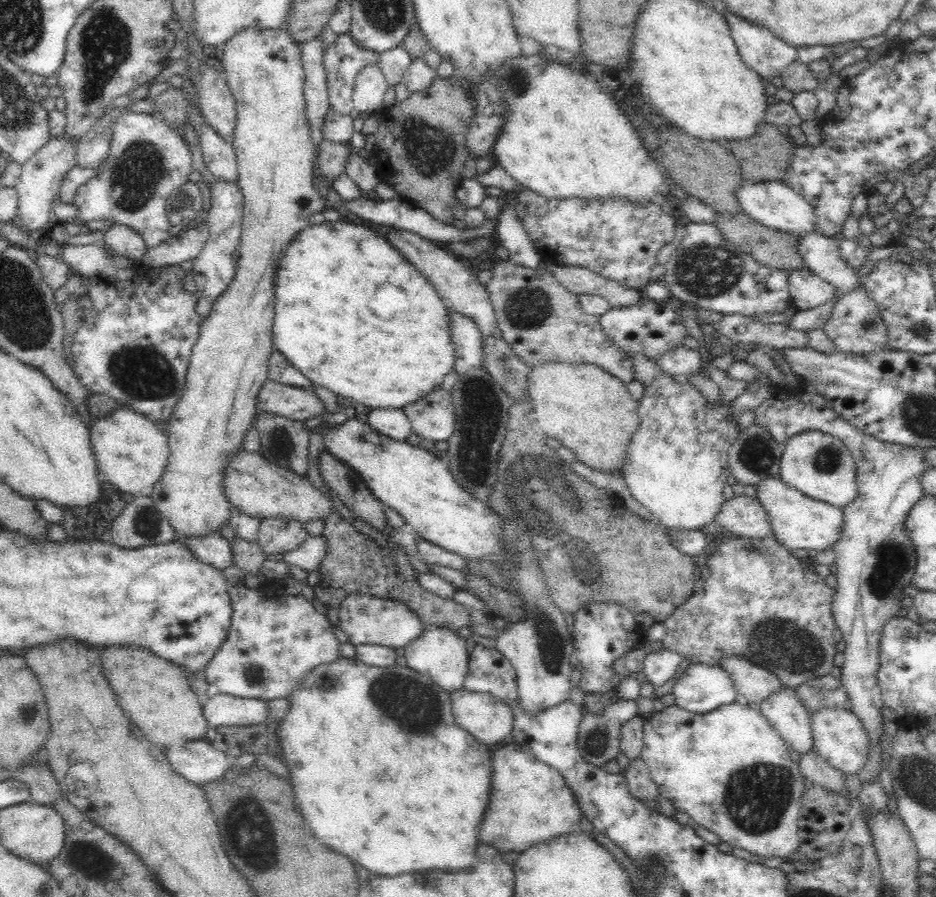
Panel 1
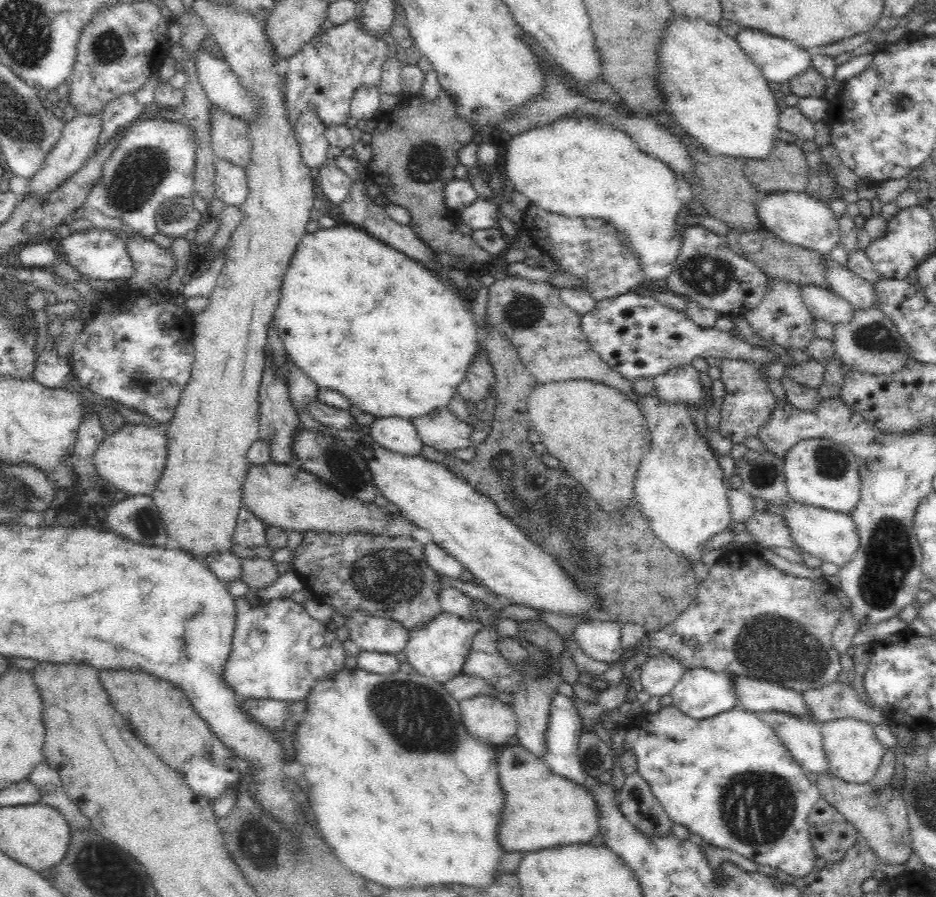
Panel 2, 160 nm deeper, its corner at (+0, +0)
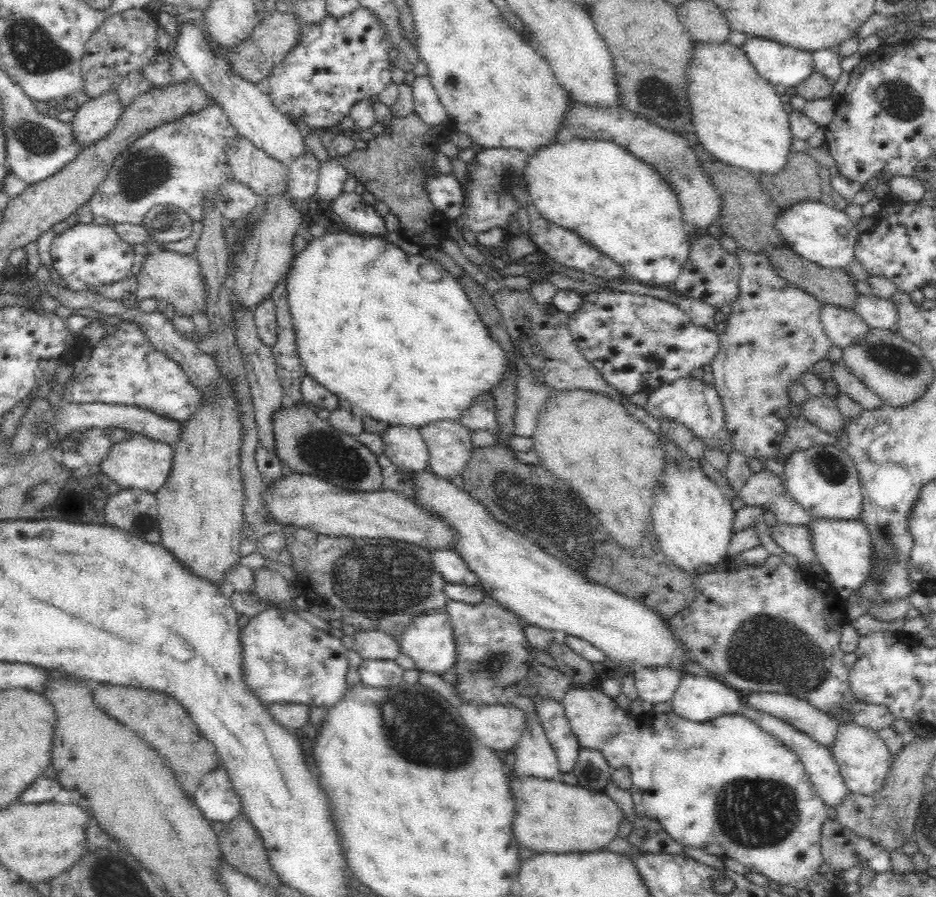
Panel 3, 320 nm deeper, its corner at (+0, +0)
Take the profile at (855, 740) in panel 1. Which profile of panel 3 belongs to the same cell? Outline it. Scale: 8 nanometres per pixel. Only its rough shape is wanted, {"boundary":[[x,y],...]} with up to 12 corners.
{"boundary":[[839,725],[832,753],[852,794],[884,788],[892,753],[875,730]]}

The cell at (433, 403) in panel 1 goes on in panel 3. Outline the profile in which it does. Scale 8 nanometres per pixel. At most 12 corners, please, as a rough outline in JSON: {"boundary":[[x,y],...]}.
{"boundary":[[459,421],[419,429],[429,470],[460,484],[474,448]]}

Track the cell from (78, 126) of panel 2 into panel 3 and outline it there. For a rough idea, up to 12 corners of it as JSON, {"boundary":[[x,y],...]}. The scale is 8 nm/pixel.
{"boundary":[[117,91],[76,109],[71,122],[82,147],[104,138],[124,106]]}

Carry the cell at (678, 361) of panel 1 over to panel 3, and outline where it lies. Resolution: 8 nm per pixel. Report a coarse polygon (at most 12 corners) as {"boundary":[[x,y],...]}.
{"boundary":[[691,376],[649,392],[644,410],[683,424],[704,450],[734,451],[722,398]]}

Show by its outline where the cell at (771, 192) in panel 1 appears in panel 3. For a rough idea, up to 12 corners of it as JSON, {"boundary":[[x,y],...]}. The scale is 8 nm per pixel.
{"boundary":[[807,200],[780,211],[786,246],[848,273],[860,232],[843,210]]}

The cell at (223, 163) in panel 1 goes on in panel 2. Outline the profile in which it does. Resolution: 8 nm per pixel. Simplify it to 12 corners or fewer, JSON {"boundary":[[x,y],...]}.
{"boundary":[[214,159],[215,198],[238,207],[249,195],[246,171]]}

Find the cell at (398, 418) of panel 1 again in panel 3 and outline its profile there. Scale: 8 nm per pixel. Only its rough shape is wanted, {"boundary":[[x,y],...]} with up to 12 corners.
{"boundary":[[392,426],[379,434],[398,470],[429,470],[418,427]]}

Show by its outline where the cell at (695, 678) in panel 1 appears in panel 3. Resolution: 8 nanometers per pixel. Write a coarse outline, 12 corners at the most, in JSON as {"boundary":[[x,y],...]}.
{"boundary":[[683,675],[672,712],[706,722],[744,695],[716,677]]}

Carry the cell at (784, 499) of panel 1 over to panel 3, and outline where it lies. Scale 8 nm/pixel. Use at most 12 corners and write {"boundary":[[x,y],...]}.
{"boundary":[[812,519],[819,564],[848,599],[873,574],[860,519]]}

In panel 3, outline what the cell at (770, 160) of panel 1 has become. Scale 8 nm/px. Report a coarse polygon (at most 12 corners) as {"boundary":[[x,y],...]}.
{"boundary":[[792,150],[785,169],[760,176],[781,210],[819,201],[818,161]]}

